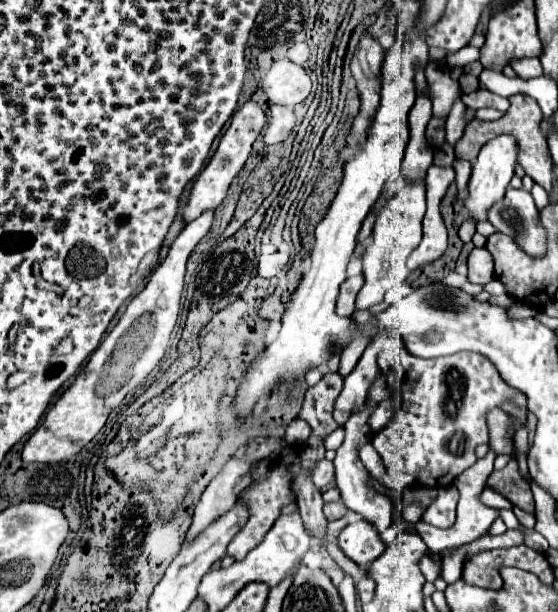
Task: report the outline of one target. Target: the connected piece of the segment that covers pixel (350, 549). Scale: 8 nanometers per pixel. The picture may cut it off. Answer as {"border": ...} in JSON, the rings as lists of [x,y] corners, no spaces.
{"border":[[[365,520],[347,524],[339,532],[337,542],[339,542],[339,548],[343,550],[343,554],[347,558],[351,558],[357,566],[371,564],[377,556],[383,554],[383,548],[385,548],[379,534],[375,532],[375,528]]]}

